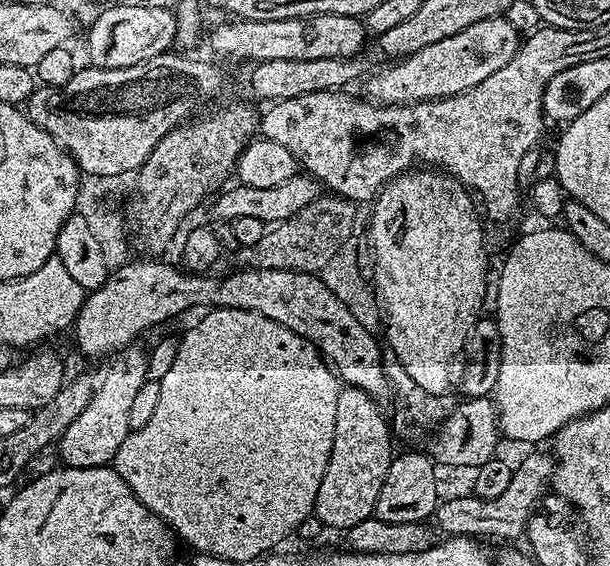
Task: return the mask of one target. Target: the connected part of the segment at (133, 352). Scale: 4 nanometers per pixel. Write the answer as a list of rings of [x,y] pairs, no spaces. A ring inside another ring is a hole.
[[[131,344],[111,355],[108,371],[101,382],[95,383],[90,404],[82,408],[74,422],[62,432],[58,448],[60,448],[61,463],[74,468],[94,468],[106,466],[112,457],[122,448],[130,433],[130,407],[134,395],[142,384],[149,381],[148,350],[140,344]]]

